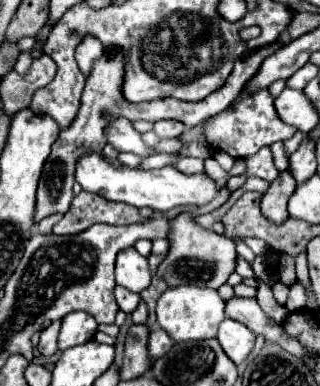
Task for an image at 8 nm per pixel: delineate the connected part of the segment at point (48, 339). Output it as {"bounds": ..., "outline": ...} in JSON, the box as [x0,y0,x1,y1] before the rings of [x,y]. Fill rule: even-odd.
{"bounds":[38,322,60,358],"outline":[[[52,322],[46,330],[40,332],[40,344],[38,350],[44,358],[54,358],[58,352],[58,332],[60,332],[60,322]]]}

